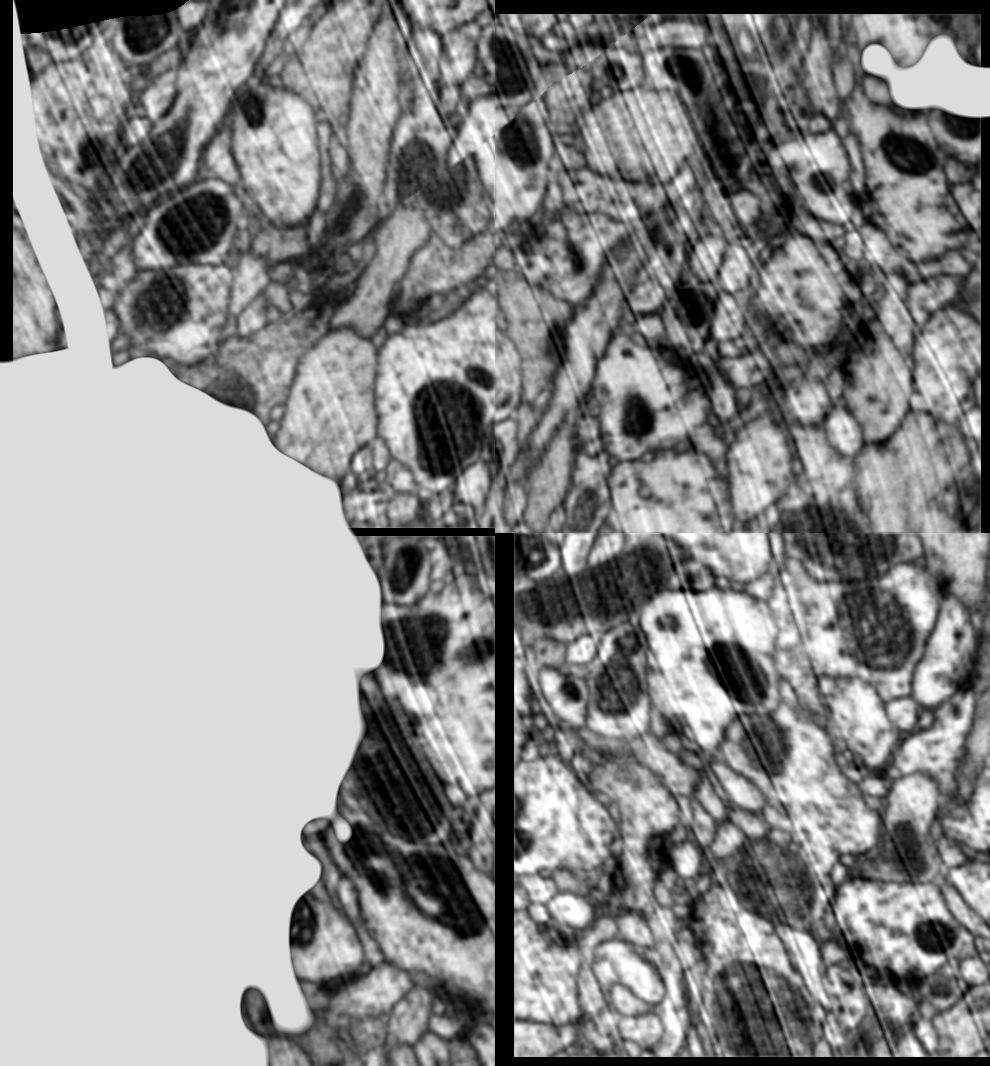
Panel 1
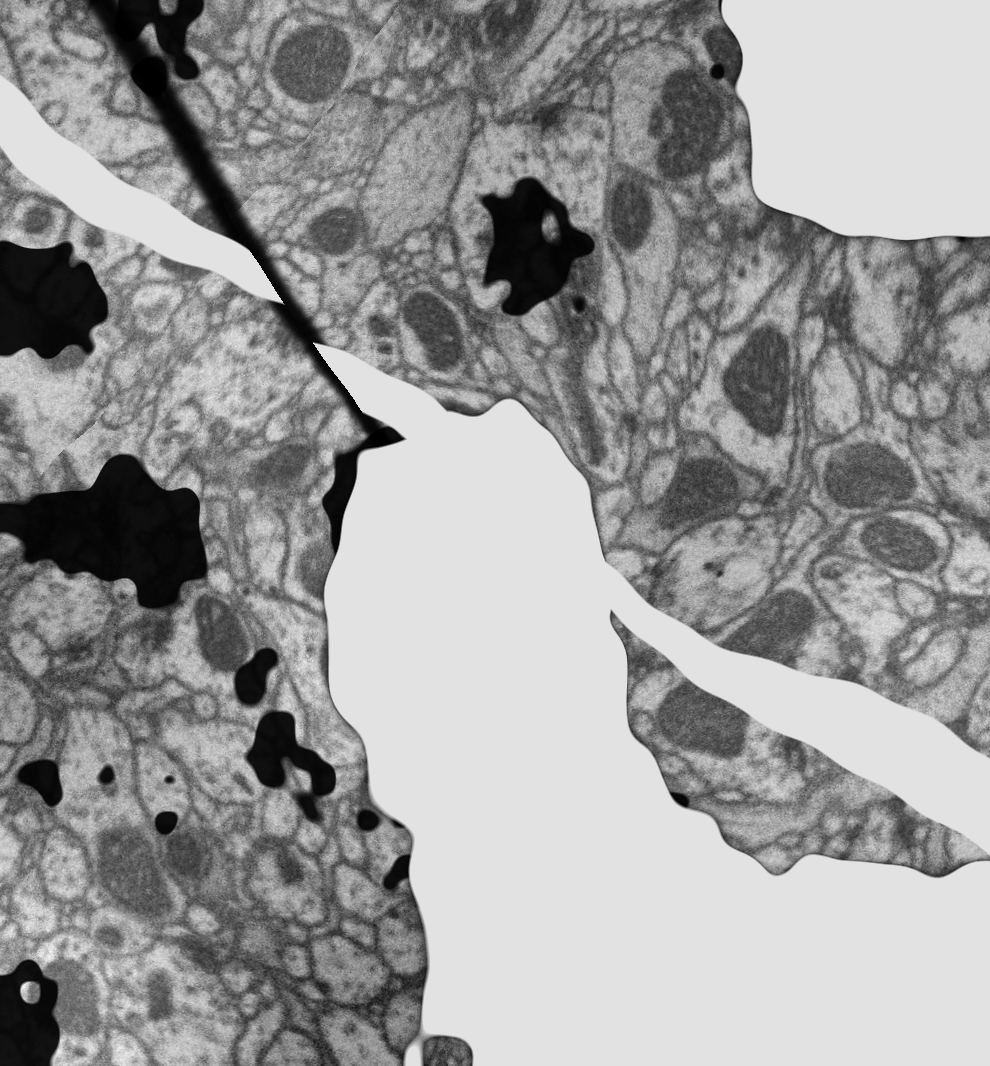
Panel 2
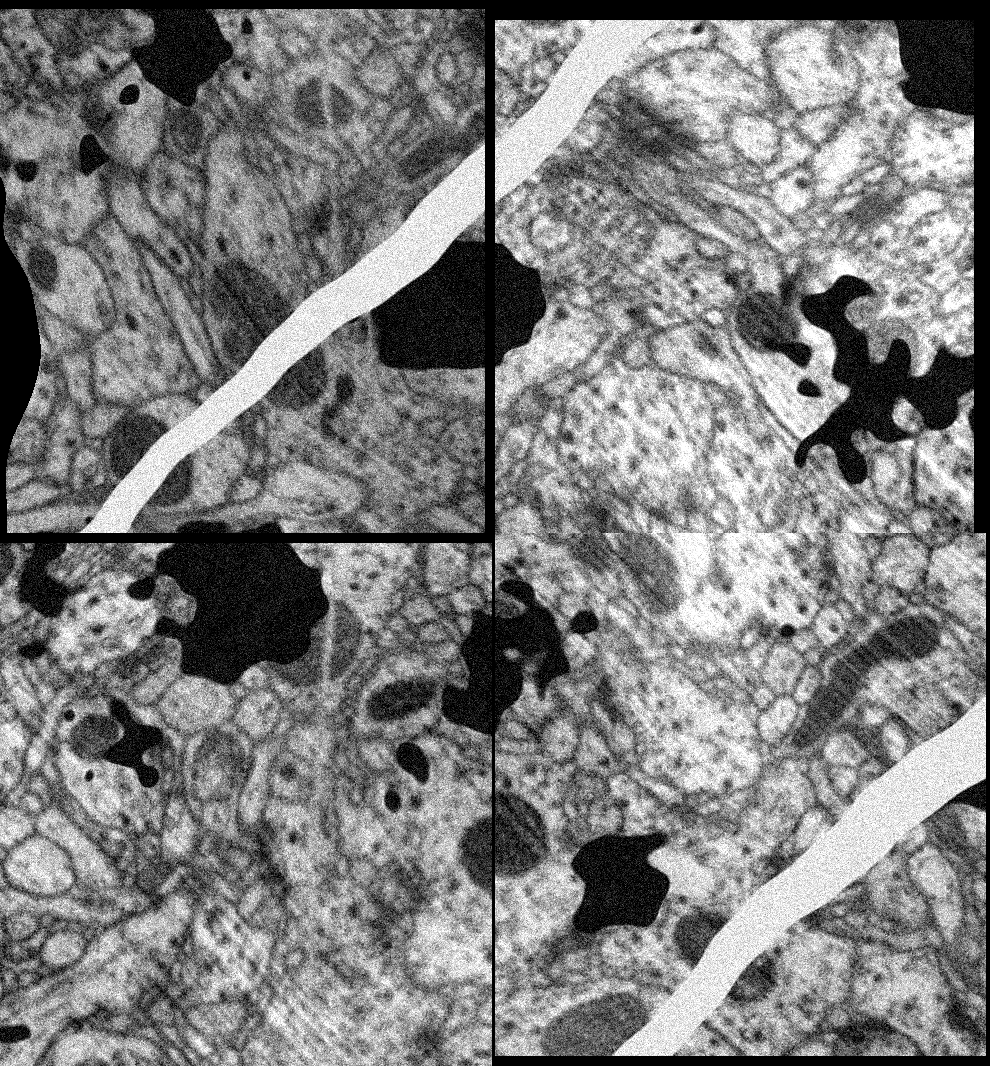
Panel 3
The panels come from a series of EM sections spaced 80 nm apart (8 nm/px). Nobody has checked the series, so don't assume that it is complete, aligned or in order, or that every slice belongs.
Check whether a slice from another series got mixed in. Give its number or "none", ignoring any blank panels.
3

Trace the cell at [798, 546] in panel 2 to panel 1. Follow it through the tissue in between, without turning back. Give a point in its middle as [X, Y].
[877, 633]

